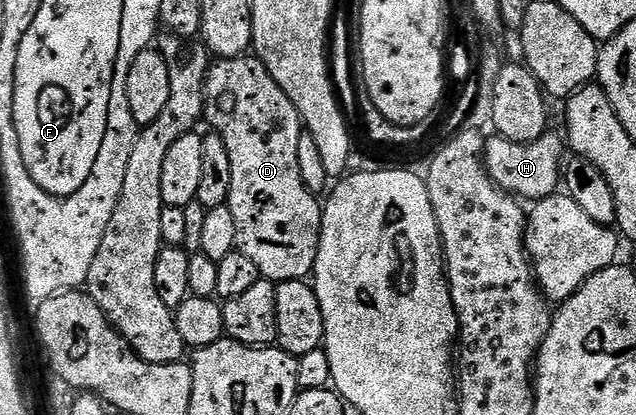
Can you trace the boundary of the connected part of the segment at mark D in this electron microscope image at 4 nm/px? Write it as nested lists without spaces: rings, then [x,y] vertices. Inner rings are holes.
[[[247,53],[245,55],[237,55],[234,59],[219,58],[217,61],[211,62],[210,69],[206,72],[206,110],[204,112],[204,119],[207,124],[210,122],[209,130],[213,132],[213,134],[219,135],[224,141],[224,145],[228,145],[228,158],[232,160],[232,189],[230,190],[230,201],[228,206],[232,213],[232,217],[236,221],[237,251],[244,253],[244,257],[250,258],[250,260],[256,264],[256,269],[261,278],[268,279],[275,285],[283,283],[284,281],[292,281],[293,279],[306,279],[314,270],[319,247],[323,246],[323,204],[320,202],[317,194],[309,191],[308,186],[306,186],[300,175],[297,149],[299,148],[300,137],[304,128],[302,126],[302,118],[298,115],[296,105],[292,105],[292,101],[288,101],[284,89],[280,89],[280,85],[276,85],[276,81],[272,81],[272,73],[268,73],[266,66],[264,66],[264,64],[253,54]]]

